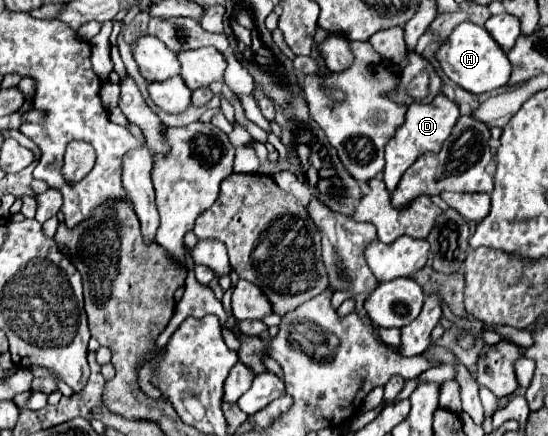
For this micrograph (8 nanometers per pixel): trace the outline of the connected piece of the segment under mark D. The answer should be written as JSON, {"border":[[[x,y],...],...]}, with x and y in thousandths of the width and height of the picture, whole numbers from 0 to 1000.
{"border":[[[799,218],[788,236],[755,236],[741,255],[741,278],[726,296],[726,305],[704,333],[704,383],[701,383],[701,420],[708,438],[719,438],[737,401],[737,392],[770,356],[770,351],[799,351],[807,328],[818,319],[828,282],[836,278],[836,241],[828,241],[814,218]]]}

